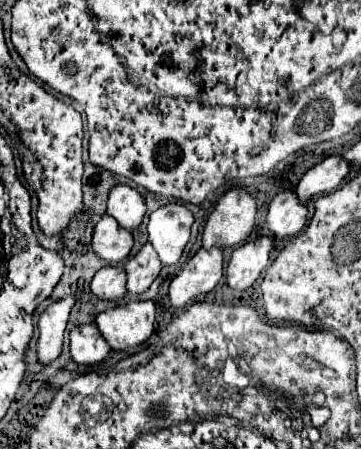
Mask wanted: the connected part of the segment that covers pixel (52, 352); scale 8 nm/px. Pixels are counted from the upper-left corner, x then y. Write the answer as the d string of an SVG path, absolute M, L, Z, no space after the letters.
M74 295L62 297L60 301L54 301L46 307L46 311L40 315L38 327L40 327L40 337L38 337L38 359L42 363L50 363L60 355L62 349L62 337L66 331L68 315L76 303Z

